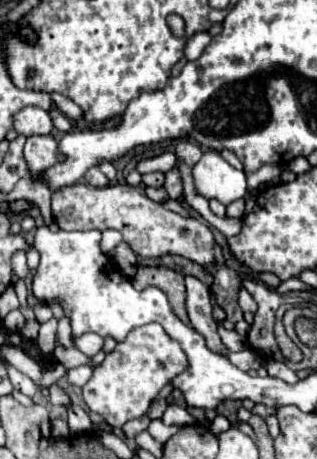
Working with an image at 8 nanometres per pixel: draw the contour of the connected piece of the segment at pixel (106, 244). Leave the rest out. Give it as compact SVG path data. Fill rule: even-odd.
M103 231L103 239L101 239L101 249L104 253L108 254L117 243L121 241L121 237L119 237L119 233L117 231ZM109 235L115 235L113 239L109 237Z

